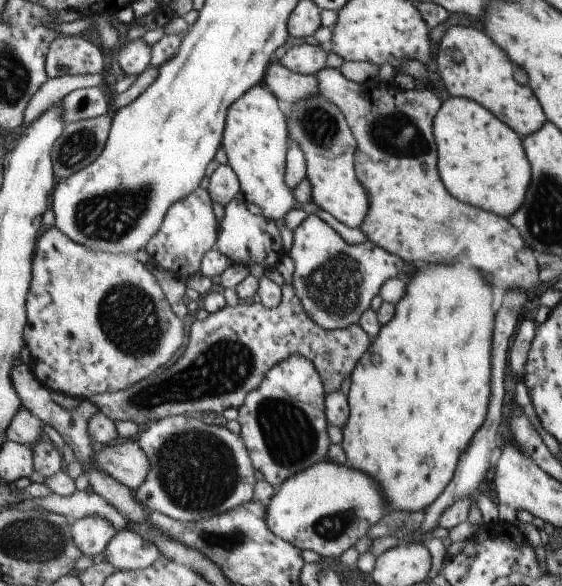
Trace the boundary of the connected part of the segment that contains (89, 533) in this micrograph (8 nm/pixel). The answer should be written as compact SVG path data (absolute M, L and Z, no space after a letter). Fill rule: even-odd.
M84 517L70 525L70 540L83 555L100 554L114 534L112 527L98 517Z

